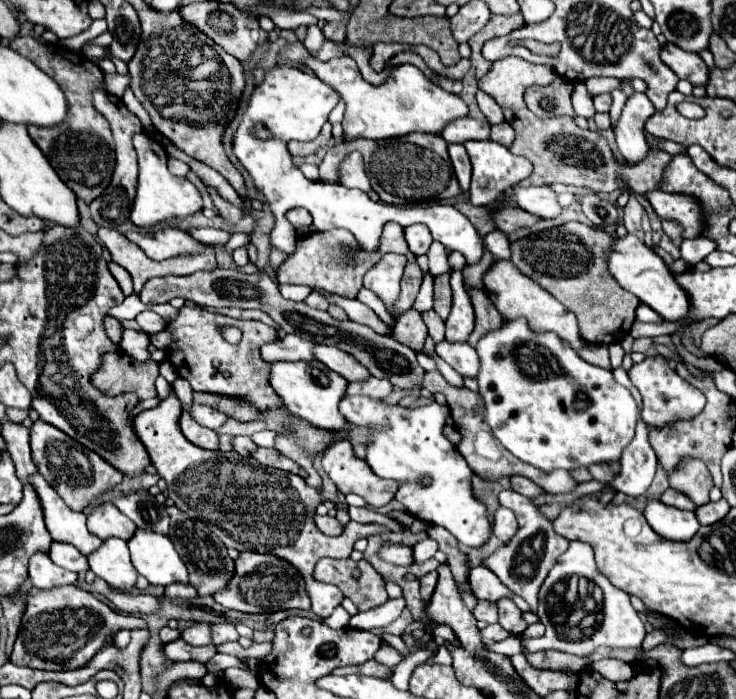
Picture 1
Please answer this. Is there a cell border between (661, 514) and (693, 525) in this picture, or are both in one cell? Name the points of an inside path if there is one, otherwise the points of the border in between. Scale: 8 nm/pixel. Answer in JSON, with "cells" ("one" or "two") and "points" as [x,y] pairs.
{"cells":"one","points":[[692,525]]}

